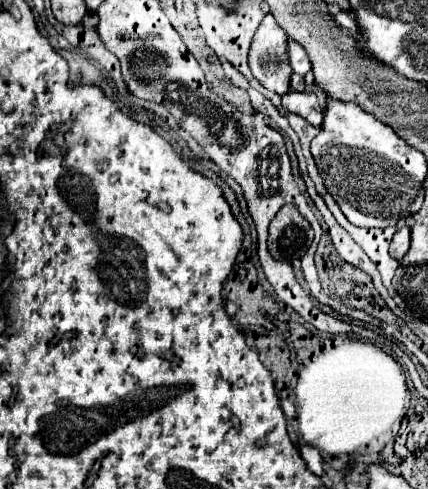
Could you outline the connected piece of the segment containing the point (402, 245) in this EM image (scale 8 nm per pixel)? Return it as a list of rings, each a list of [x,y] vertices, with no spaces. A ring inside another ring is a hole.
[[[402,226],[390,242],[390,256],[396,260],[402,260],[402,256],[408,252],[408,248],[410,248],[410,228]]]

